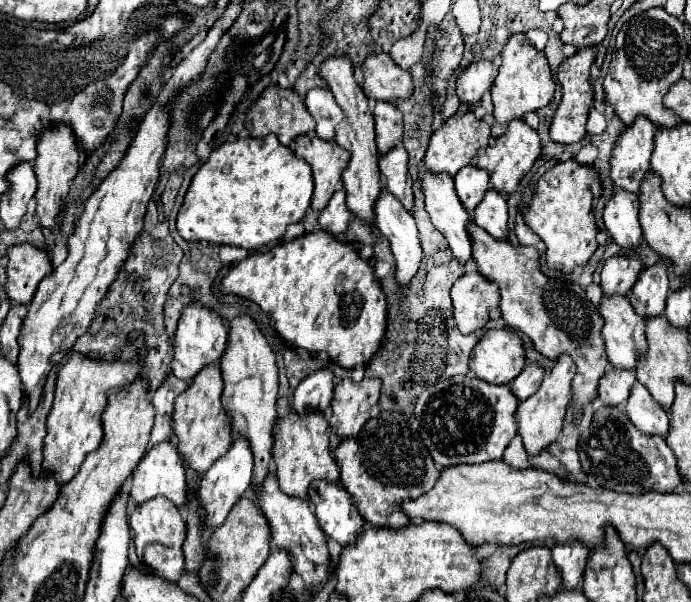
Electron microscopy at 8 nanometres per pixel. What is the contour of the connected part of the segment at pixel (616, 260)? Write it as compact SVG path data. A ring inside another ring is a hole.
M616 255L606 259L602 267L602 291L606 295L628 293L634 287L642 269L644 265L638 255Z

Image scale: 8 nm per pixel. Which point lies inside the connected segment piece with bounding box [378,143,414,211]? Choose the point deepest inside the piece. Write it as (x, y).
(393, 165)

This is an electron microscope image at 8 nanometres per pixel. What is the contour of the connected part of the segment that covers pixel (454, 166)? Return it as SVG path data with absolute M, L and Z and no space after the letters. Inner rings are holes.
M466 111L464 115L452 115L450 119L446 119L442 123L440 129L436 129L430 137L430 145L426 149L424 155L424 165L432 171L432 173L450 173L456 175L464 165L472 163L474 155L478 149L488 147L490 143L490 125L482 119L478 119L472 111Z

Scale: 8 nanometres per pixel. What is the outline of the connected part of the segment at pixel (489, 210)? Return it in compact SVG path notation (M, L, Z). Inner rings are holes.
M488 189L484 199L474 209L474 223L486 229L496 239L506 239L508 235L508 207L504 195L496 189Z

